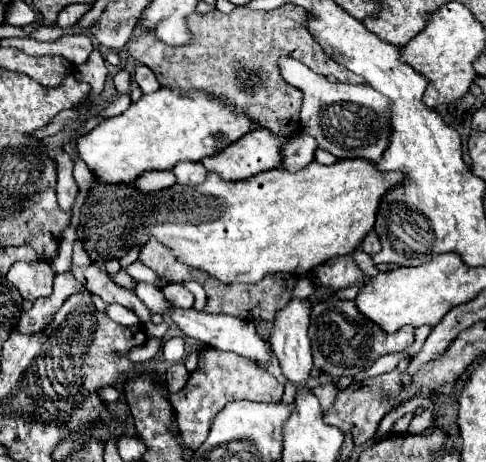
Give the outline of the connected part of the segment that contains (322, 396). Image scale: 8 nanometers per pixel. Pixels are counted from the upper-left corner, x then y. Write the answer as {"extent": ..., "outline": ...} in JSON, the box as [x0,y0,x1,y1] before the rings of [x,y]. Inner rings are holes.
{"extent":[312,384,338,410],"outline":[[[324,384],[324,386],[314,388],[312,392],[318,396],[318,400],[320,400],[322,408],[326,410],[328,406],[332,406],[332,402],[334,402],[334,398],[336,398],[336,392],[338,392],[338,388],[336,388],[336,384]]]}

